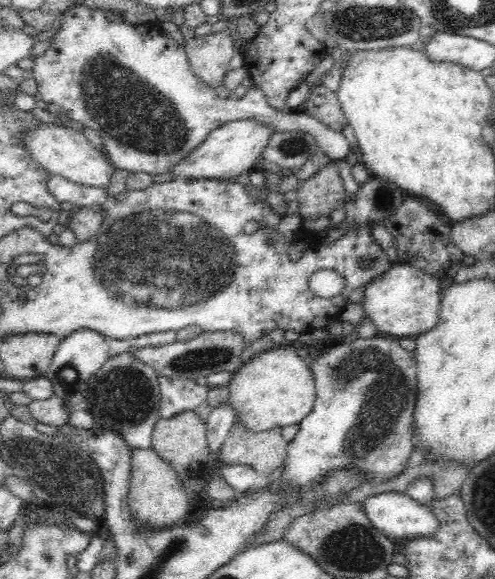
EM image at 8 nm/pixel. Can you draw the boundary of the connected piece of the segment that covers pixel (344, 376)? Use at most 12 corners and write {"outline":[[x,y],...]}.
{"outline":[[400,339],[308,364],[317,398],[282,488],[343,466],[373,482],[414,449],[417,367]]}

